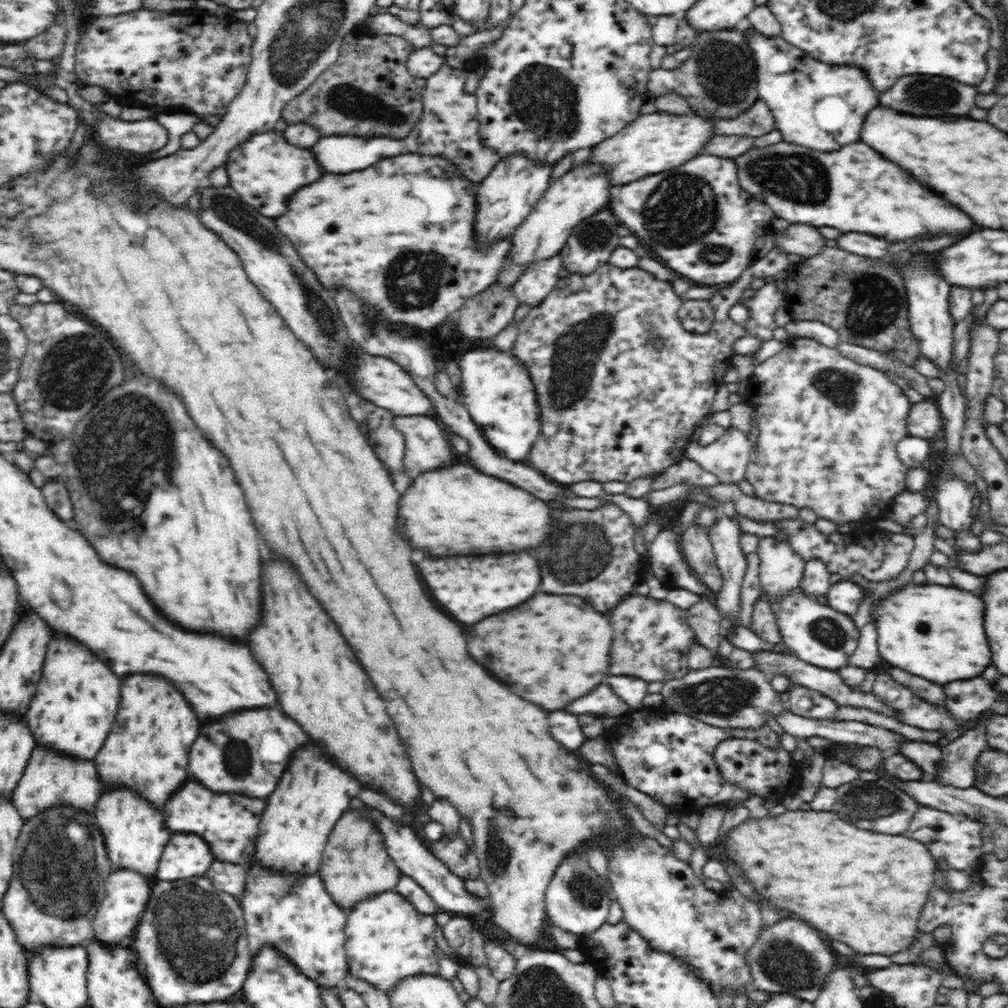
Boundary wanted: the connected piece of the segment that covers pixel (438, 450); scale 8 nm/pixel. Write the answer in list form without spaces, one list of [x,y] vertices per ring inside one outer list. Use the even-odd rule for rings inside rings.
[[[396,416],[392,424],[404,434],[403,465],[412,475],[440,469],[454,458],[449,438],[436,420],[426,416]]]

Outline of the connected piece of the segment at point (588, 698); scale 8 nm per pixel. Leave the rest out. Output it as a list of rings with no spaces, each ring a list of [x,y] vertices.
[[[600,684],[596,686],[596,690],[592,690],[592,694],[586,694],[584,698],[578,698],[576,702],[572,702],[568,706],[568,712],[572,714],[594,712],[594,714],[616,717],[628,712],[628,708],[632,707],[624,704],[622,699],[608,688],[608,684]]]

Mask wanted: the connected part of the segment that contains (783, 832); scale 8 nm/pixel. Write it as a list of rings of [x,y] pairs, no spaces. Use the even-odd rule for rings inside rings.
[[[788,810],[780,816],[746,820],[727,832],[719,847],[728,861],[742,868],[746,881],[772,906],[804,918],[818,930],[826,930],[832,940],[848,944],[860,955],[891,957],[914,943],[918,914],[934,886],[934,870],[938,870],[938,862],[932,860],[928,848],[918,840],[860,830],[834,818],[832,812],[814,810]]]

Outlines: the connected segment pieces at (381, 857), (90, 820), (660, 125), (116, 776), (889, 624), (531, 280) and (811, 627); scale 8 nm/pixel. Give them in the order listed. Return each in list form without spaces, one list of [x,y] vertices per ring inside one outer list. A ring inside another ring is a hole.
[[[355,802],[346,808],[334,824],[319,867],[326,893],[347,913],[368,897],[395,890],[401,878],[400,870],[384,847],[384,835],[373,826],[371,818],[365,814],[365,808],[357,805]]]
[[[56,806],[56,808],[48,808],[36,816],[32,816],[30,820],[24,822],[23,830],[20,832],[14,853],[13,853],[13,873],[14,876],[10,880],[10,886],[6,890],[6,895],[2,900],[1,910],[10,926],[15,930],[17,941],[25,947],[27,952],[36,952],[42,946],[86,946],[90,938],[93,938],[93,922],[96,916],[96,908],[100,907],[100,902],[104,898],[104,882],[114,871],[112,861],[108,859],[104,838],[102,837],[99,826],[95,823],[94,815],[88,814],[85,810],[77,810],[71,806]]]
[[[662,111],[639,114],[634,122],[630,122],[618,134],[593,147],[588,161],[591,164],[603,164],[603,169],[609,174],[611,188],[616,189],[628,182],[672,170],[692,160],[702,152],[704,143],[713,136],[713,124],[712,118],[698,116],[693,111],[690,115],[670,115]]]
[[[130,676],[122,680],[122,698],[120,698],[120,710],[116,716],[116,722],[112,726],[112,734],[104,742],[104,748],[96,756],[96,770],[100,774],[100,780],[106,782],[103,788],[130,788],[140,792],[144,800],[163,810],[168,802],[168,796],[174,794],[178,788],[182,788],[180,782],[188,780],[188,754],[198,738],[201,722],[196,720],[192,708],[184,700],[184,696],[164,678],[154,676]]]
[[[911,581],[902,590],[894,590],[890,596],[880,598],[871,612],[871,620],[876,621],[877,626],[878,654],[883,662],[936,684],[980,676],[984,668],[992,664],[992,652],[984,632],[984,612],[984,601],[973,592],[930,583],[916,585]]]
[[[560,252],[552,258],[538,260],[532,266],[528,266],[513,286],[519,304],[528,304],[530,308],[538,306],[556,286],[562,266],[563,260]]]
[[[800,586],[781,597],[772,597],[766,592],[760,597],[765,598],[772,607],[782,642],[800,660],[818,668],[838,670],[844,667],[848,657],[854,654],[860,632],[854,625],[852,616],[822,605],[807,595]]]

